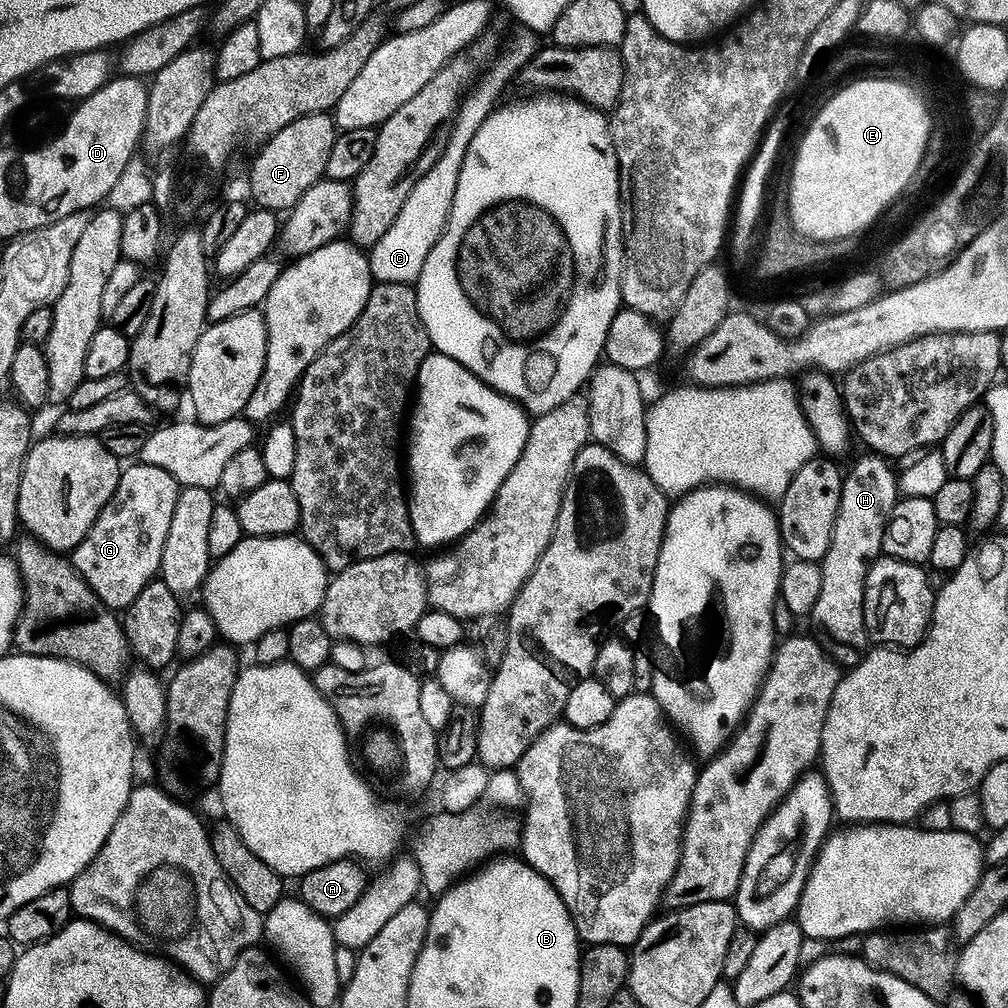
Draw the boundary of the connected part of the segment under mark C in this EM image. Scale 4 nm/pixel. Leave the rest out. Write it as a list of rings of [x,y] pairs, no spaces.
[[[520,30],[520,33],[509,42],[508,49],[493,62],[492,69],[485,76],[483,73],[479,80],[468,88],[451,122],[448,141],[438,162],[434,162],[434,166],[421,171],[418,182],[414,182],[414,190],[410,190],[406,202],[402,202],[402,210],[398,210],[398,218],[394,218],[390,230],[386,230],[386,234],[382,234],[382,238],[378,238],[378,242],[371,245],[367,253],[373,281],[382,284],[402,282],[415,285],[422,274],[422,266],[426,266],[426,254],[430,254],[430,250],[448,226],[450,210],[458,186],[458,174],[462,170],[466,150],[470,150],[470,138],[478,134],[478,126],[482,126],[482,122],[486,122],[488,115],[497,107],[496,99],[503,94],[508,79],[511,76],[515,77],[520,69],[536,55],[538,51],[536,40],[538,40],[537,33]]]

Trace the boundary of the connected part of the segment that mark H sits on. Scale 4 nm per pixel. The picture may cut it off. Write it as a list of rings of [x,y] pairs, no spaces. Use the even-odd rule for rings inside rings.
[[[864,454],[861,460],[844,472],[842,498],[838,502],[838,514],[834,518],[834,534],[830,550],[819,561],[822,570],[822,591],[810,614],[813,620],[830,639],[844,648],[869,647],[868,631],[864,625],[864,587],[866,574],[875,560],[880,559],[880,543],[890,510],[898,499],[898,476],[892,473],[887,459],[875,454]]]

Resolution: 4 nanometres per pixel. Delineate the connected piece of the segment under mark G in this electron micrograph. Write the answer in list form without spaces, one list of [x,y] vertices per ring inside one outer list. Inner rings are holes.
[[[132,462],[121,471],[111,500],[98,514],[94,526],[70,553],[76,573],[94,590],[107,608],[128,608],[151,580],[157,579],[162,562],[162,546],[170,534],[174,502],[181,485],[166,470],[143,462]]]

